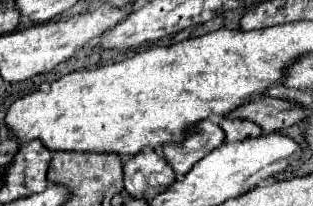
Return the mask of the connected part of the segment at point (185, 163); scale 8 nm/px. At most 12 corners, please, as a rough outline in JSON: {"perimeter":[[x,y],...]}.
{"perimeter":[[201,121],[183,145],[163,145],[165,159],[183,177],[225,141],[223,129]]}

